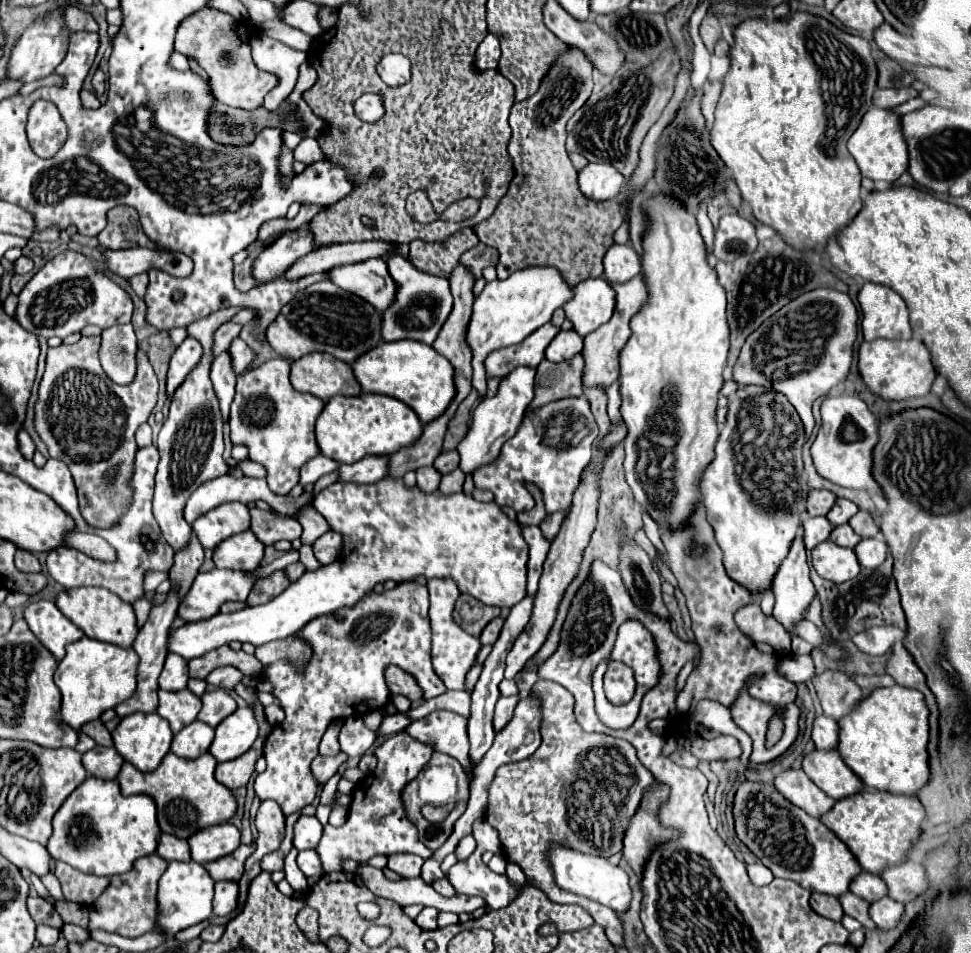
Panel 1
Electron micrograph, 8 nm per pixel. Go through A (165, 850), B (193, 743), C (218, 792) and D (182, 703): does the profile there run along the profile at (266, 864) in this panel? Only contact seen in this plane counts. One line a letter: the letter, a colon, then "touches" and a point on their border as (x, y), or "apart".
A: apart
B: apart
C: apart
D: apart

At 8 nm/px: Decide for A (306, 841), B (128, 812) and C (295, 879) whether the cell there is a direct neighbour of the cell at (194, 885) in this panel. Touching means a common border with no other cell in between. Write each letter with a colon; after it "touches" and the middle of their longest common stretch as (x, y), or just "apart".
A: apart
B: apart
C: apart

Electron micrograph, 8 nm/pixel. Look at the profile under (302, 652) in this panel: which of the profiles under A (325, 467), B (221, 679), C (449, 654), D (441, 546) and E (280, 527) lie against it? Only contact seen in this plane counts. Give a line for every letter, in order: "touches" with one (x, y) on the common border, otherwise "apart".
A: apart
B: apart
C: apart
D: touches (274, 640)
E: apart

